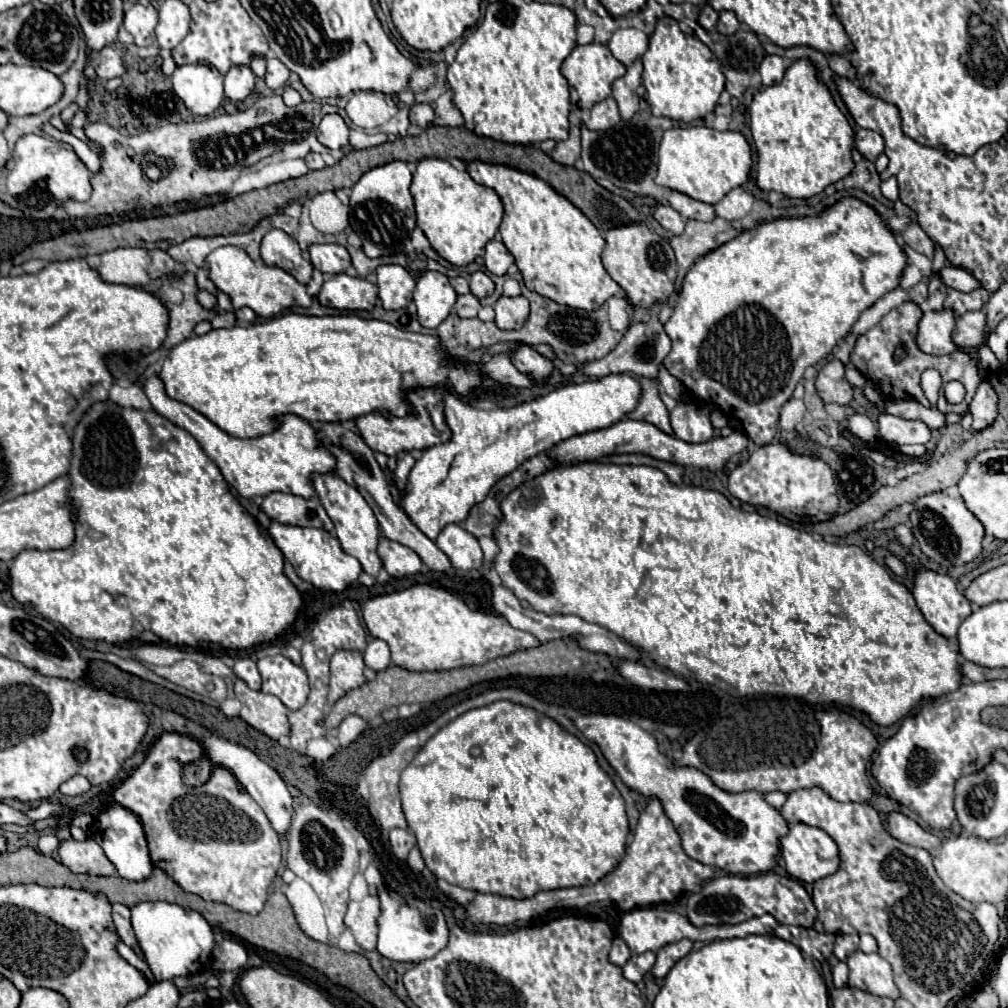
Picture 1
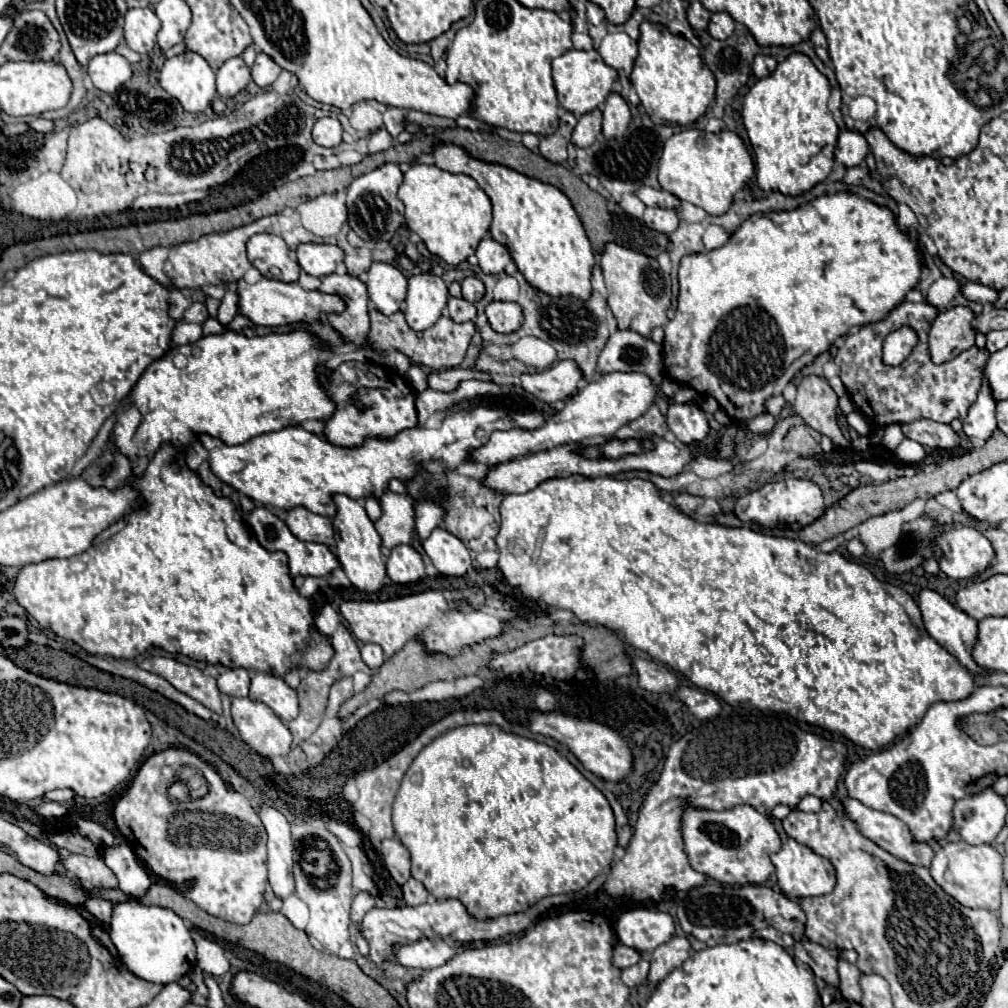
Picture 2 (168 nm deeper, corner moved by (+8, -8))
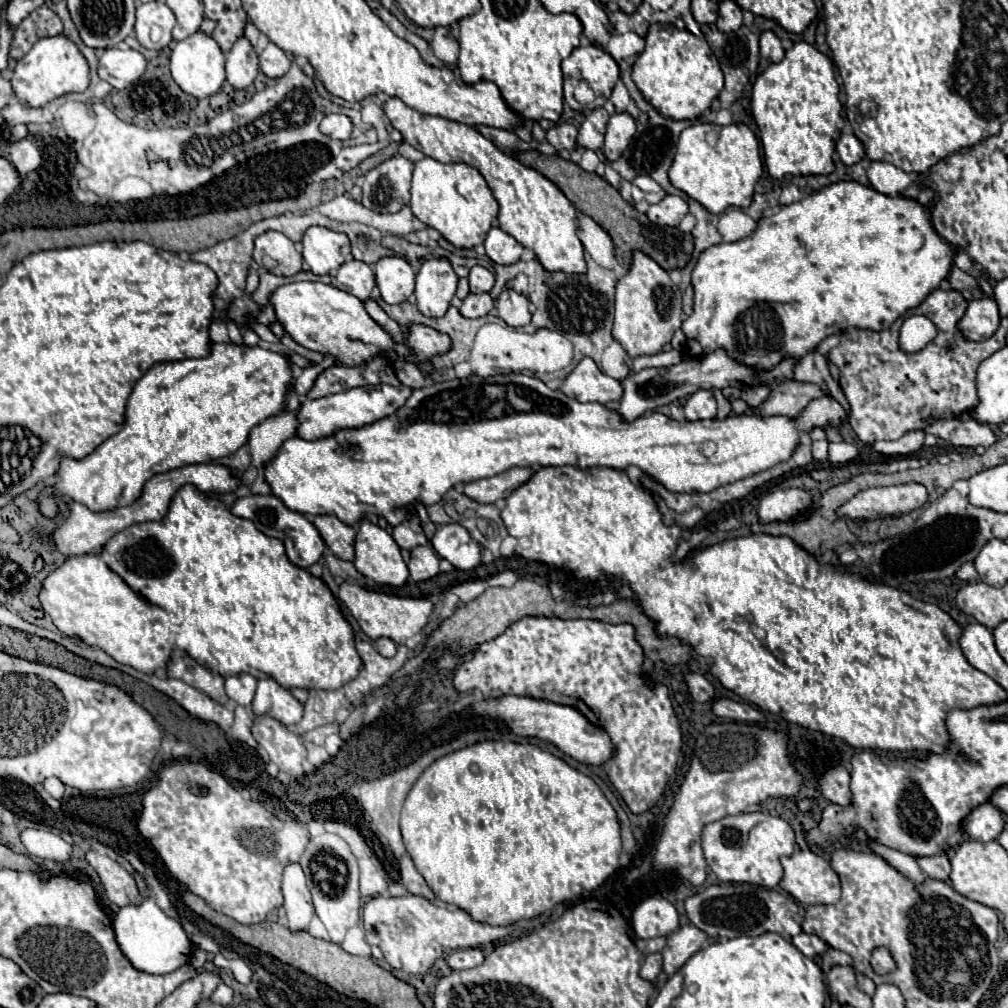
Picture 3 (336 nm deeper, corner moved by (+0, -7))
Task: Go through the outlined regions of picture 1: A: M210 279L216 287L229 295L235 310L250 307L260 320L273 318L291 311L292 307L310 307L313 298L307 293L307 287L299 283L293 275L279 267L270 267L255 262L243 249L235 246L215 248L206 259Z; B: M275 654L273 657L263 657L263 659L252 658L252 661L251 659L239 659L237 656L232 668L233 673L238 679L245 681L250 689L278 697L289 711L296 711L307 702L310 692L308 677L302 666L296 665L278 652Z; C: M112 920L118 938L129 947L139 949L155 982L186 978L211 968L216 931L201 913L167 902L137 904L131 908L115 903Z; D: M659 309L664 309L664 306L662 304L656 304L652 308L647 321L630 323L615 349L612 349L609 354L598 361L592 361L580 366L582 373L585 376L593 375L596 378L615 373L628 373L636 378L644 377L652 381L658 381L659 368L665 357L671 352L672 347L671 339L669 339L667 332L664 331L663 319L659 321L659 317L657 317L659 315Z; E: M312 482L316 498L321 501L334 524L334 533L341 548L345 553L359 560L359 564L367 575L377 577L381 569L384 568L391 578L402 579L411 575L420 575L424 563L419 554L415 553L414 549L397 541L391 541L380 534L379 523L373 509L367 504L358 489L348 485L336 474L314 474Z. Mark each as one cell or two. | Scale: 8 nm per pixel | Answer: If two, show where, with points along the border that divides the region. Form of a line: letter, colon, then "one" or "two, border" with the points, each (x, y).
A: one
B: two, border (256, 659), (255, 663), (261, 679), (260, 689)
C: two, border (130, 908), (129, 920), (138, 948)
D: one
E: two, border (381, 535), (377, 543), (377, 551), (384, 567)

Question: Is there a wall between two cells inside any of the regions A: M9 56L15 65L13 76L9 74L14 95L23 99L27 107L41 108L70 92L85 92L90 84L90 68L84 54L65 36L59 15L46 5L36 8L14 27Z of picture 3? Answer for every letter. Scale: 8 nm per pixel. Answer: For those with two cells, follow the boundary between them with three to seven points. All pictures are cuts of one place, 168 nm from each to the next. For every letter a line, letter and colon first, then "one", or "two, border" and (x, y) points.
A: two, border (63, 33), (40, 38), (29, 51), (14, 62)

